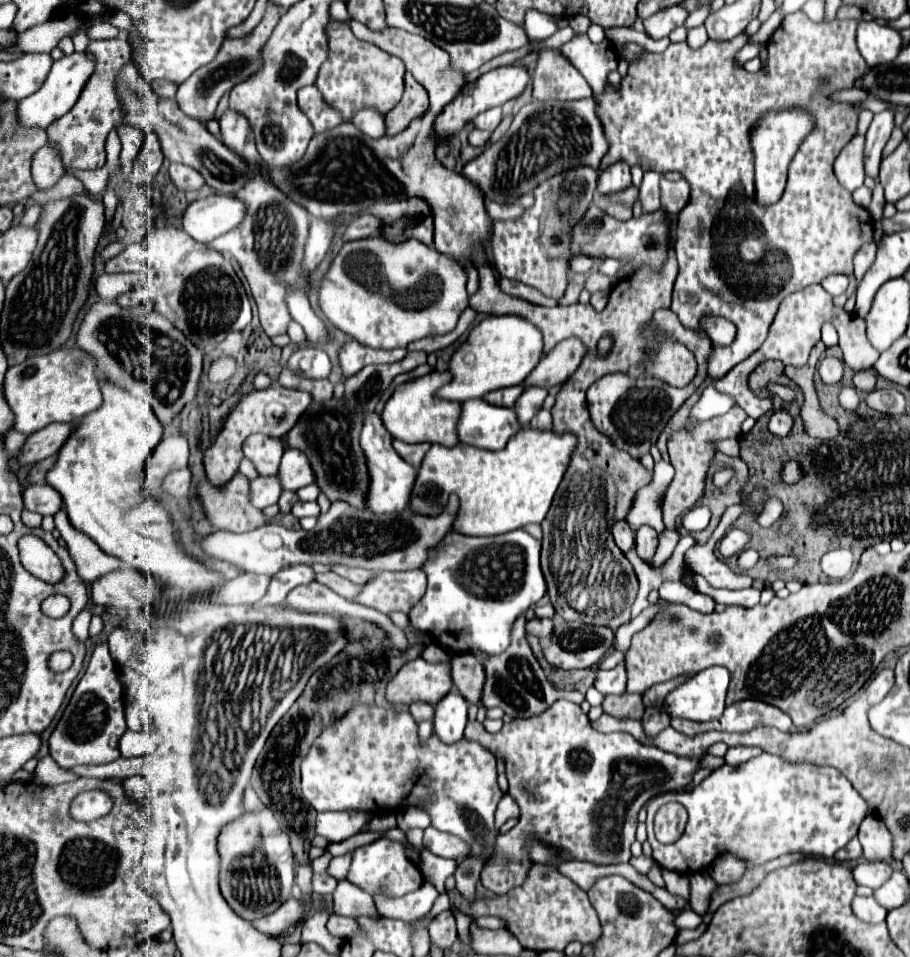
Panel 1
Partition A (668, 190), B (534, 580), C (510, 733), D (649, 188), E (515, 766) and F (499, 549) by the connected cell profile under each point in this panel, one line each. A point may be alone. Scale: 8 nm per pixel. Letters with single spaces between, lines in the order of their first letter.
A
B F
C E
D

